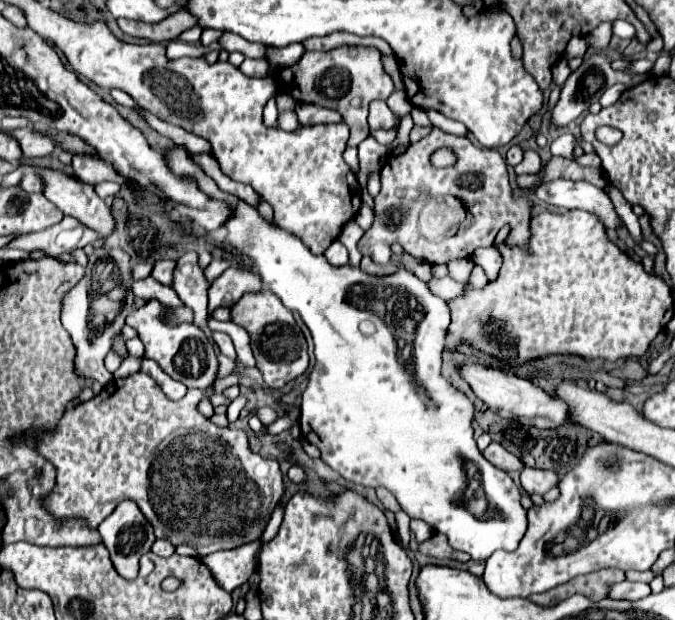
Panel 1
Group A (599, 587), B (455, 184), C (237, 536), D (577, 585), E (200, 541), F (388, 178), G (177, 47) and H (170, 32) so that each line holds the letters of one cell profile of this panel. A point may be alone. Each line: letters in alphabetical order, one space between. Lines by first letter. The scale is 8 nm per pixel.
A D
B F
C E
G
H

